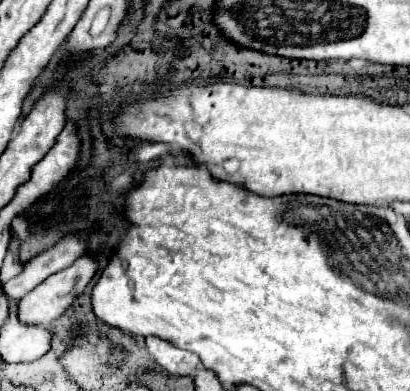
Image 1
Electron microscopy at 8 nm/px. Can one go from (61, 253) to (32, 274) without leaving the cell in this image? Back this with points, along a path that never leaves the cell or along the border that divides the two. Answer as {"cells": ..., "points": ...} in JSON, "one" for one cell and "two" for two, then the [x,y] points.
{"cells":"one","points":[[37,263]]}

